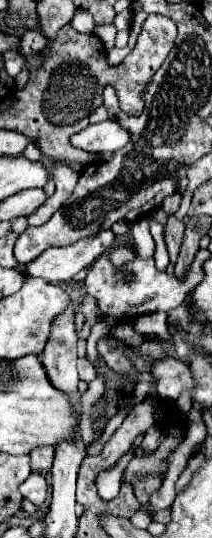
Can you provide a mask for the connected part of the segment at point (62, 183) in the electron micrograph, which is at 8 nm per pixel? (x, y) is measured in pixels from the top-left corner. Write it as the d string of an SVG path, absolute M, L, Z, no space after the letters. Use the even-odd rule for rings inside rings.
M55 161L51 167L51 177L57 183L55 193L49 197L49 201L45 205L41 205L41 209L37 209L37 213L29 215L29 225L43 225L51 219L51 215L65 205L65 201L73 195L75 185L79 181L79 173L75 173L73 169L65 167L63 163Z

